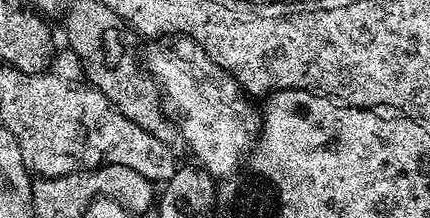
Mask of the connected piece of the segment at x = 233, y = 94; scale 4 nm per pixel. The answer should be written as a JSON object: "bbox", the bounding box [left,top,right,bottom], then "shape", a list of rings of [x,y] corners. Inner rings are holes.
{"bbox":[144,35,262,177],"shape":[[[187,35],[171,38],[169,42],[154,41],[144,55],[144,66],[150,73],[150,78],[158,83],[162,93],[162,107],[167,117],[184,133],[184,141],[189,154],[195,155],[197,166],[215,177],[230,177],[235,174],[238,166],[243,166],[248,152],[258,141],[258,133],[262,129],[262,117],[259,108],[254,108],[255,100],[242,86],[232,78],[223,67],[217,67],[208,57],[208,53],[197,41]]]}

